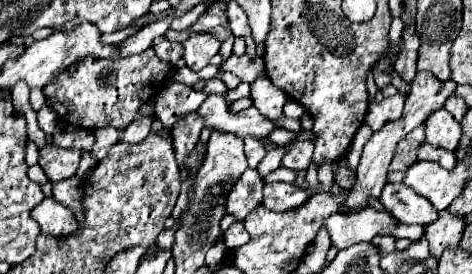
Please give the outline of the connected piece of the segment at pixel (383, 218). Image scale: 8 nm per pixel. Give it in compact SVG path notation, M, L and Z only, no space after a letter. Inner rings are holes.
M366 208L358 214L336 214L326 218L324 228L330 232L332 246L342 250L352 244L372 242L378 234L388 234L394 238L408 238L420 240L424 236L426 226L410 226L410 224L396 224L396 220L388 212L378 212L374 208Z

